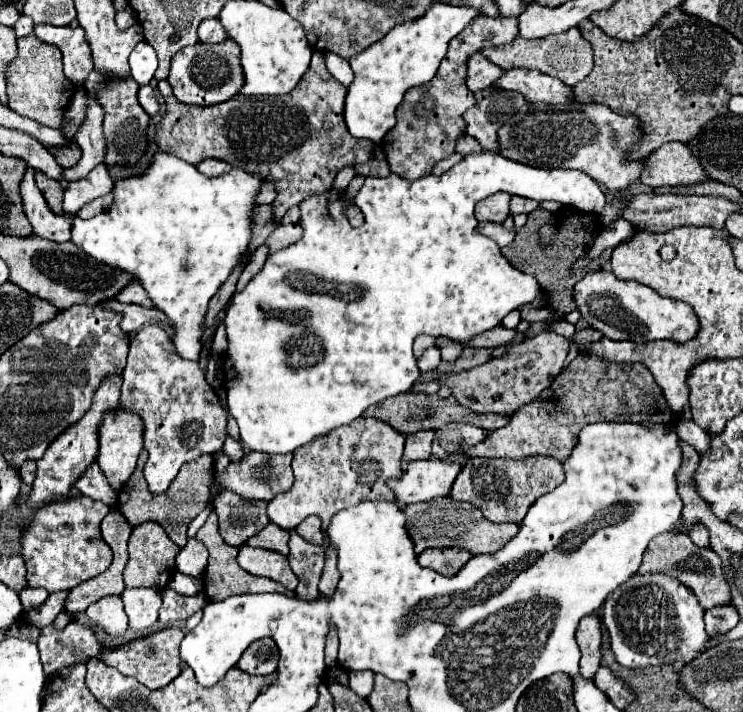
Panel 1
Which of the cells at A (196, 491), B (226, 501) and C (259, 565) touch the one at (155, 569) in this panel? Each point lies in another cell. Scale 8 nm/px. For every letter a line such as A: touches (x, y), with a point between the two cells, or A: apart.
A: touches (163, 530)
B: apart
C: apart

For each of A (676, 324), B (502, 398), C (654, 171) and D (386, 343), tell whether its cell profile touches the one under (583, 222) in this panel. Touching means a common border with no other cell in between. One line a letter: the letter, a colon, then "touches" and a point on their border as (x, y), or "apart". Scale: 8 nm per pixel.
A: touches (572, 292)
B: touches (536, 334)
C: apart
D: touches (520, 270)

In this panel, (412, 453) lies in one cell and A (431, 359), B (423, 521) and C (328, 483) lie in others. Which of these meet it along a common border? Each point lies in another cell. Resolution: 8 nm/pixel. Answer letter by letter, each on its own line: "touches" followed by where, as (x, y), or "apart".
A: apart
B: apart
C: touches (402, 454)

